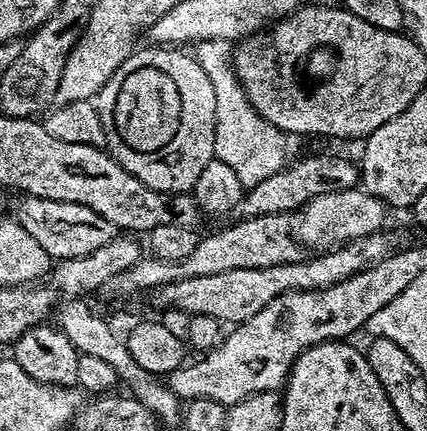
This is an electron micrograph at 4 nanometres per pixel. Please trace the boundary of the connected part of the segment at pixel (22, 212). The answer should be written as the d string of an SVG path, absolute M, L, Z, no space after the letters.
M19 197L16 221L34 237L50 254L51 259L83 258L98 248L104 248L116 236L116 227L104 216L84 208L84 204L72 204L47 198Z

